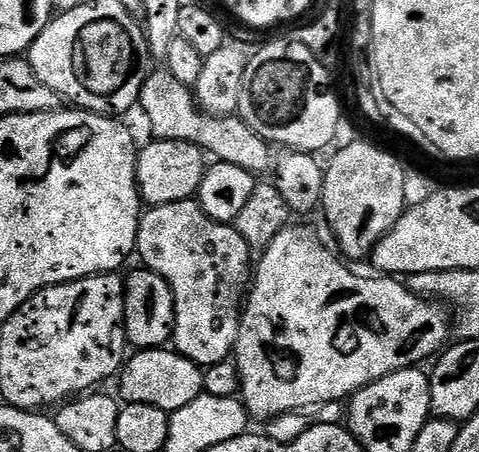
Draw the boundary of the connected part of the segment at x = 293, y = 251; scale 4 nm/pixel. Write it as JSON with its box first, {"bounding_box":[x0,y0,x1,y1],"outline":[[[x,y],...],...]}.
{"bounding_box":[235,226,451,422],"outline":[[[288,226],[263,249],[261,261],[256,261],[235,345],[237,375],[241,378],[239,399],[254,421],[268,422],[284,412],[348,401],[354,392],[387,374],[424,365],[424,360],[440,353],[450,339],[451,316],[445,313],[444,303],[418,296],[397,278],[356,276],[330,248],[324,248],[311,229]]]}

